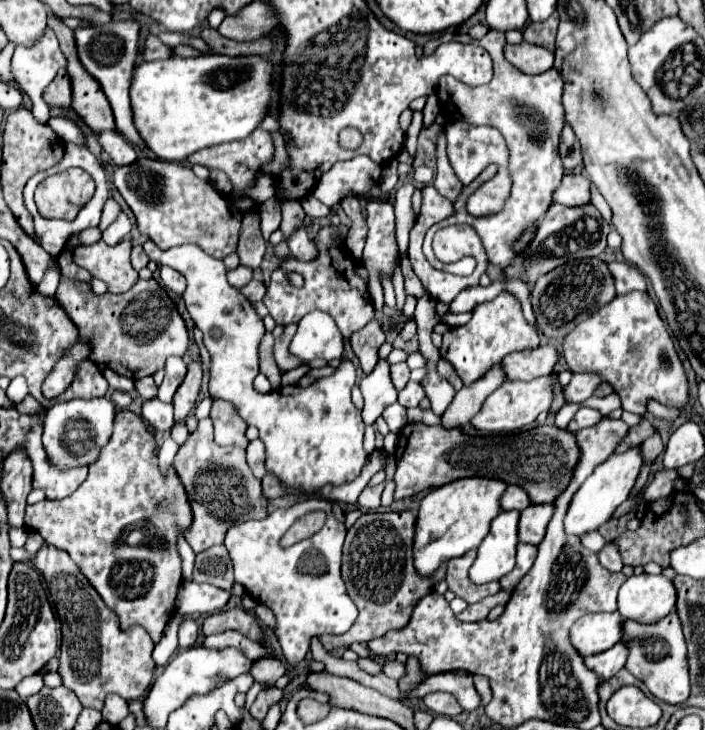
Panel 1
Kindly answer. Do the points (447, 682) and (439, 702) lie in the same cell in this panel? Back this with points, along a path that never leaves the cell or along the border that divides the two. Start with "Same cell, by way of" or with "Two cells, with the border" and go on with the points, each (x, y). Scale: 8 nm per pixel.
Two cells, with the border (421, 700), (429, 695), (429, 693), (450, 693), (457, 699), (463, 711)

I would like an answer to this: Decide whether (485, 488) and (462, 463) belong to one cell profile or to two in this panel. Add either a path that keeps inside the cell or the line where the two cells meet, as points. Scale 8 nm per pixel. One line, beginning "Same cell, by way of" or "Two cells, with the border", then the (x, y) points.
Two cells, with the border (423, 494), (428, 492), (428, 490), (442, 487), (455, 479), (462, 479), (463, 477), (496, 478), (496, 480), (506, 481), (510, 486)

